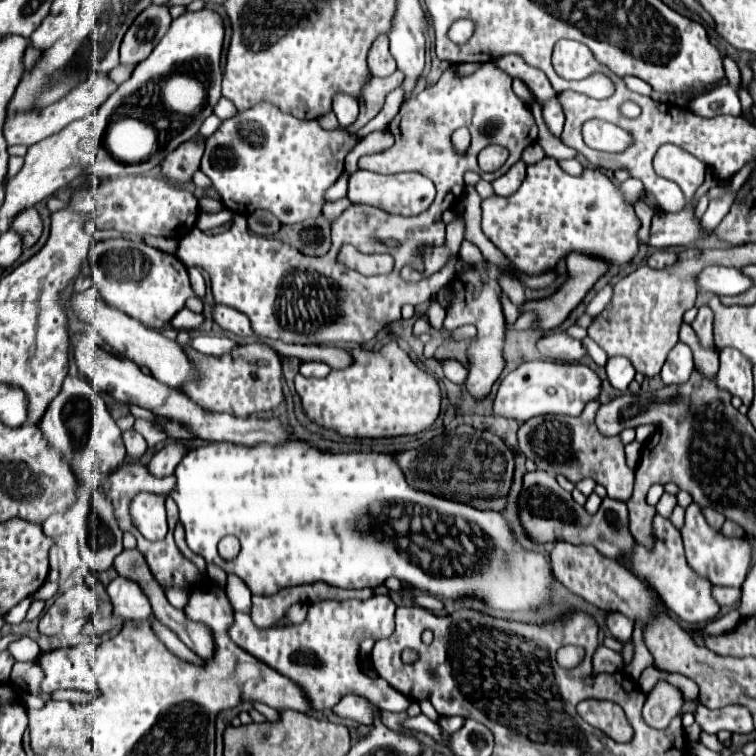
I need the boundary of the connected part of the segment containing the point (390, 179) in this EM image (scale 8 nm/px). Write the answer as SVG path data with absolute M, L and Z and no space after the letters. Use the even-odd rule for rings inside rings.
M355 171L349 175L349 201L367 203L373 207L381 207L389 213L415 217L429 209L435 199L435 185L431 179L423 177L421 173L397 173L397 175L377 175L371 171Z

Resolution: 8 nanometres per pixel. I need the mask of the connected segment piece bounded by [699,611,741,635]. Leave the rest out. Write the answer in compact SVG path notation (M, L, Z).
M731 611L731 613L727 613L725 617L719 617L717 621L711 621L711 623L707 623L705 627L701 627L699 633L705 633L705 635L727 633L727 631L731 631L731 629L737 625L739 619L741 619L741 615L739 615L737 611Z

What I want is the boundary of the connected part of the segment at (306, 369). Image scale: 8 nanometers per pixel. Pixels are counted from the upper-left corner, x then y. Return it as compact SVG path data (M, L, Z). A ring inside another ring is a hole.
M303 361L301 363L301 375L305 377L327 377L331 367L323 361Z

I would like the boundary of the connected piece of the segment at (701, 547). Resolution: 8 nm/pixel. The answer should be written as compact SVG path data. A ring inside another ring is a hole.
M691 503L687 507L681 537L683 537L687 561L699 575L707 577L713 585L721 585L721 587L741 587L743 585L743 579L745 579L745 575L751 567L751 561L753 561L753 547L747 539L727 537L721 533L721 529L711 527L703 517L701 507L695 503Z

